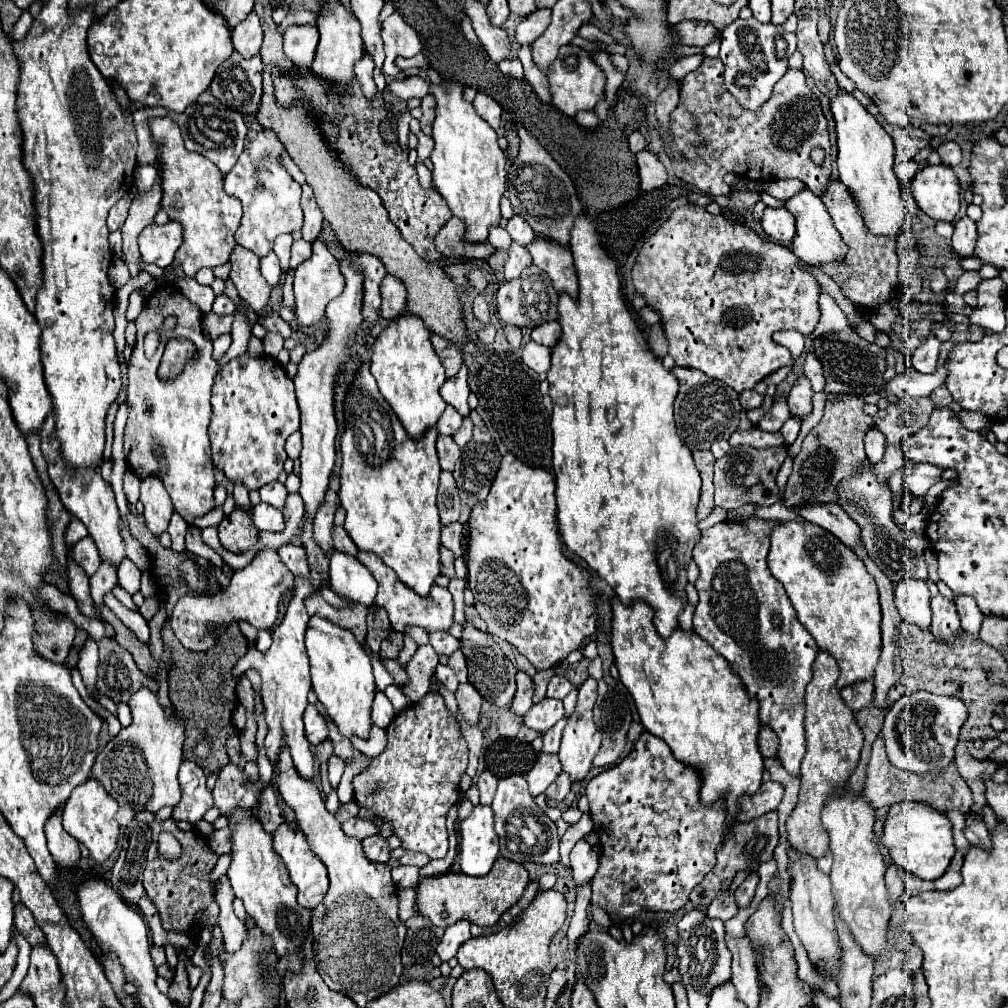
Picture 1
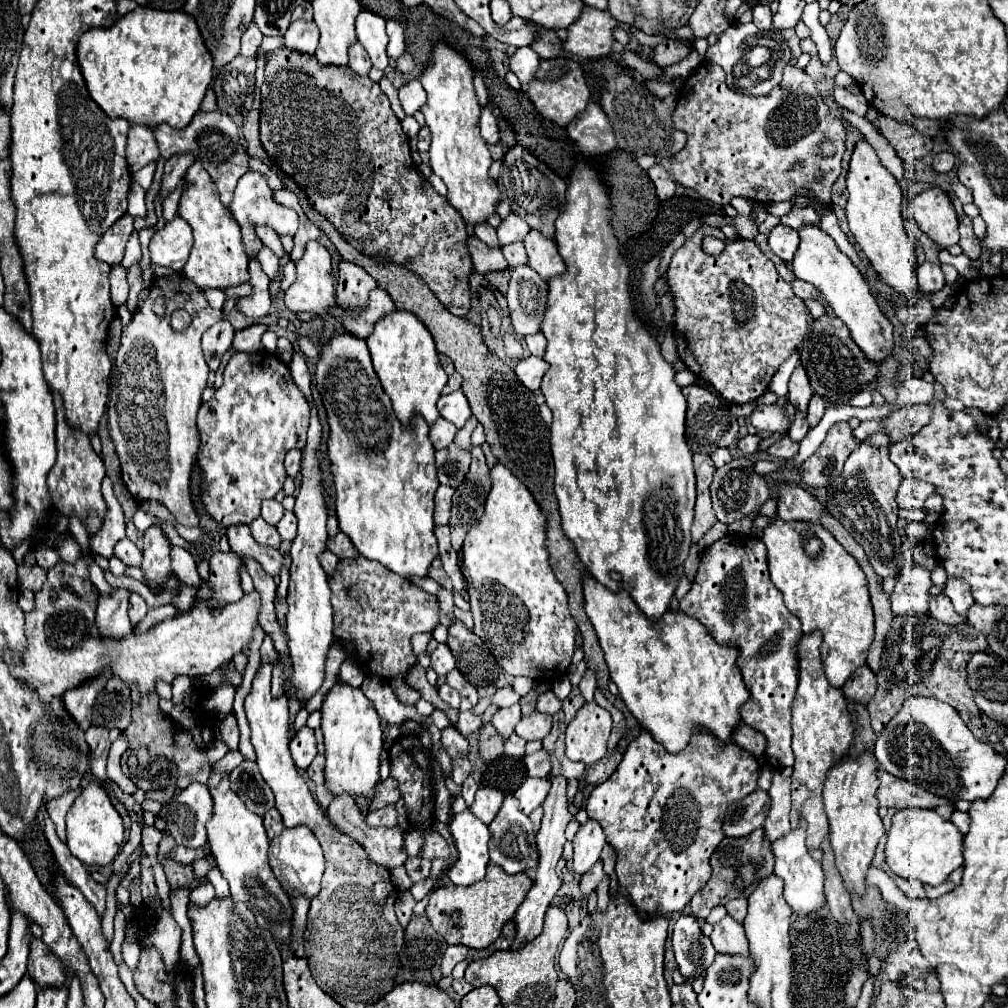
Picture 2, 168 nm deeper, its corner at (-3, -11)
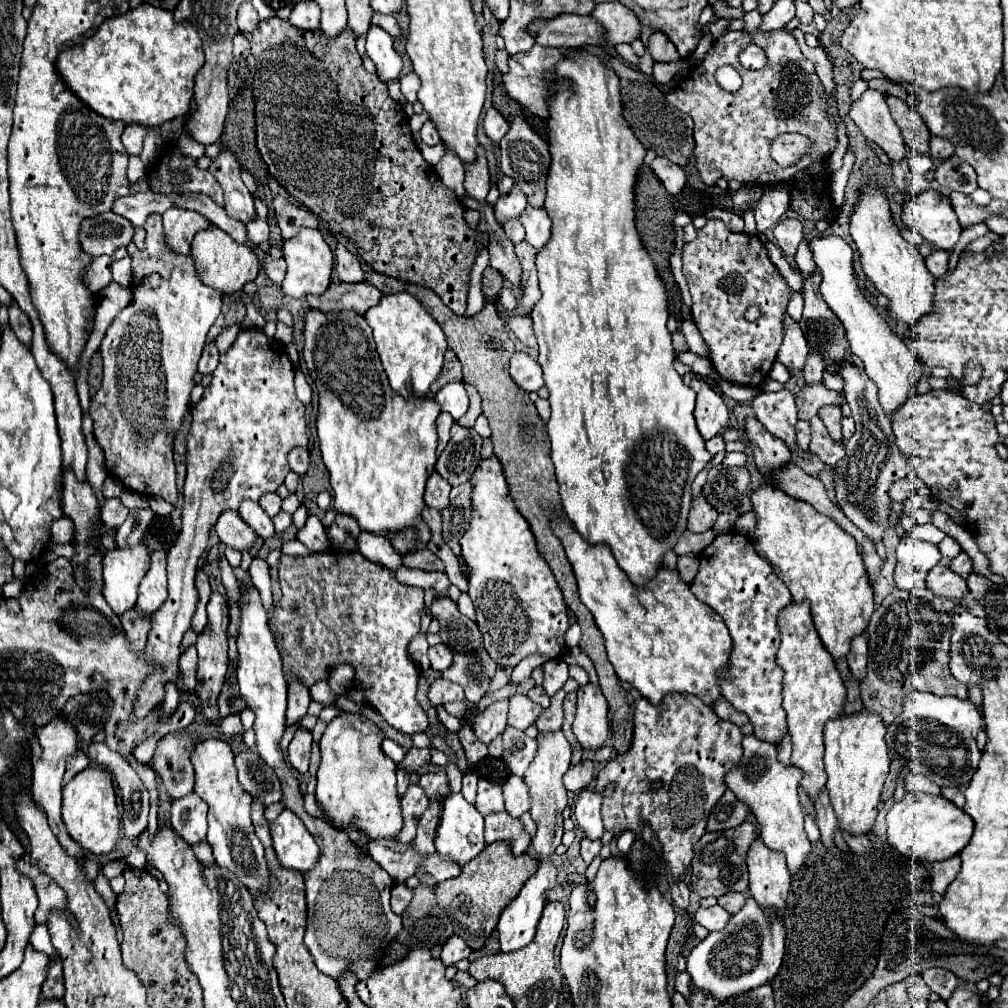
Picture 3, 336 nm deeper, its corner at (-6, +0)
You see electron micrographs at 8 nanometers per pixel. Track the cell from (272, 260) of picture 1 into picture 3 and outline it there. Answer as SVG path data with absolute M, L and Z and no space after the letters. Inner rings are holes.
M254 216L254 218L246 224L246 228L248 228L248 236L250 236L252 242L262 244L262 242L268 240L268 224L266 224L264 218Z

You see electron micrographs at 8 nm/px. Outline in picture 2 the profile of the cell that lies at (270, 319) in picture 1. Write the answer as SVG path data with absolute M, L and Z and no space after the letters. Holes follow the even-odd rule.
M251 325L247 329L241 329L235 333L235 339L233 339L233 347L237 351L245 351L245 353L257 353L263 349L261 345L261 335L267 331L267 325Z

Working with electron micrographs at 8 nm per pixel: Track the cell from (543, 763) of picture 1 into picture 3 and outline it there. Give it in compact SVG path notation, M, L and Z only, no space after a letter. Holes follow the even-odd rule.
M510 776L504 784L504 800L506 812L512 818L520 818L524 812L530 810L530 796L524 780L520 776Z

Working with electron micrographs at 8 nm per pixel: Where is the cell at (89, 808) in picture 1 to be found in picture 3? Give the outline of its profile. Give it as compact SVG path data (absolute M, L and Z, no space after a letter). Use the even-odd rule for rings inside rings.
M86 768L76 774L62 790L62 820L68 834L84 850L92 854L110 852L120 838L120 820L116 808L116 792L112 786L112 776L102 768Z

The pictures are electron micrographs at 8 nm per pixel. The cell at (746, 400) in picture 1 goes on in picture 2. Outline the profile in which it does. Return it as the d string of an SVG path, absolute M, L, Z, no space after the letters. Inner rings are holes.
M757 405L753 415L751 415L751 423L757 431L787 431L787 415L783 409L775 407L775 405Z

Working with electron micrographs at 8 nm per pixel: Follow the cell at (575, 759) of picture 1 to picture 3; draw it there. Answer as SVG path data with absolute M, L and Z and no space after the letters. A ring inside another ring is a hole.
M586 684L576 690L576 720L574 734L584 750L598 750L608 740L608 704L598 684Z

